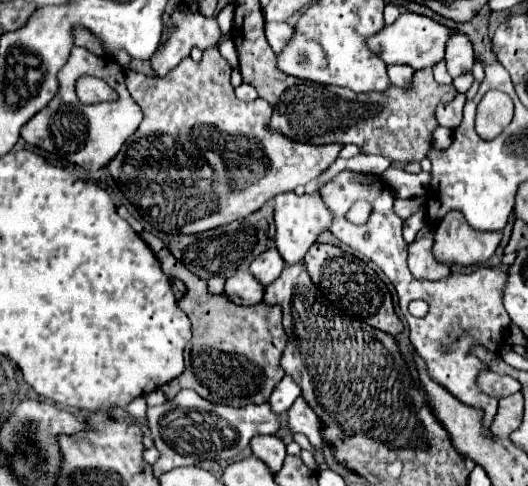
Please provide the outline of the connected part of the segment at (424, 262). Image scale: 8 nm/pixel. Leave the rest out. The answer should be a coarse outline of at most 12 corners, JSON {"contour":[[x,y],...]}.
{"contour":[[426,226],[408,246],[416,278],[438,280],[450,266],[432,254],[434,228]]}

